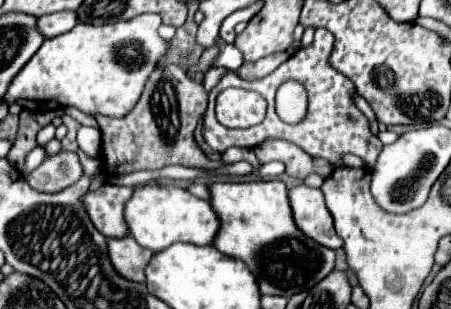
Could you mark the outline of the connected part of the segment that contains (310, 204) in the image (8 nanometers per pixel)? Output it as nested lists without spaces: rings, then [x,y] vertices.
[[[306,184],[294,186],[288,190],[292,218],[296,220],[296,228],[318,242],[320,246],[338,250],[342,248],[342,238],[336,236],[332,214],[326,208],[324,196],[318,188],[310,188]]]

